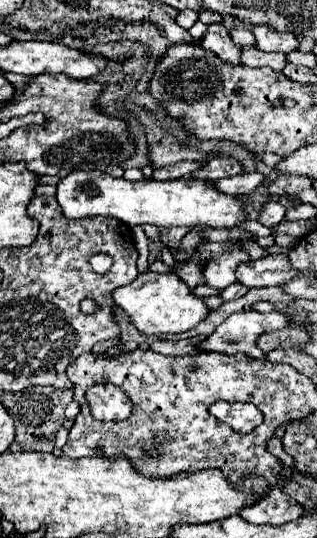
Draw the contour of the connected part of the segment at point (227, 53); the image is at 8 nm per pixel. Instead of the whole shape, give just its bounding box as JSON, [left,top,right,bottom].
[201,25,241,65]

